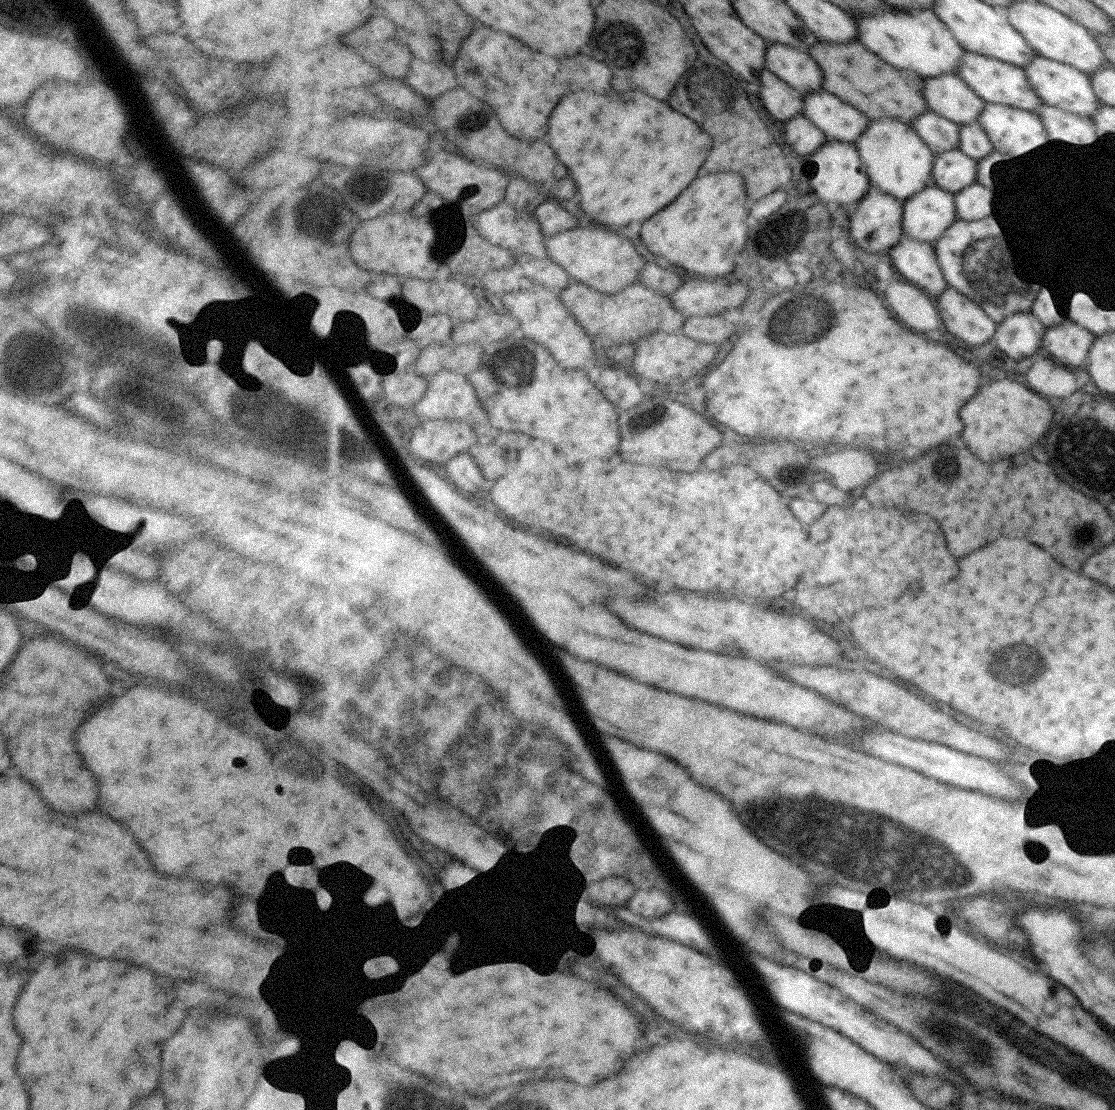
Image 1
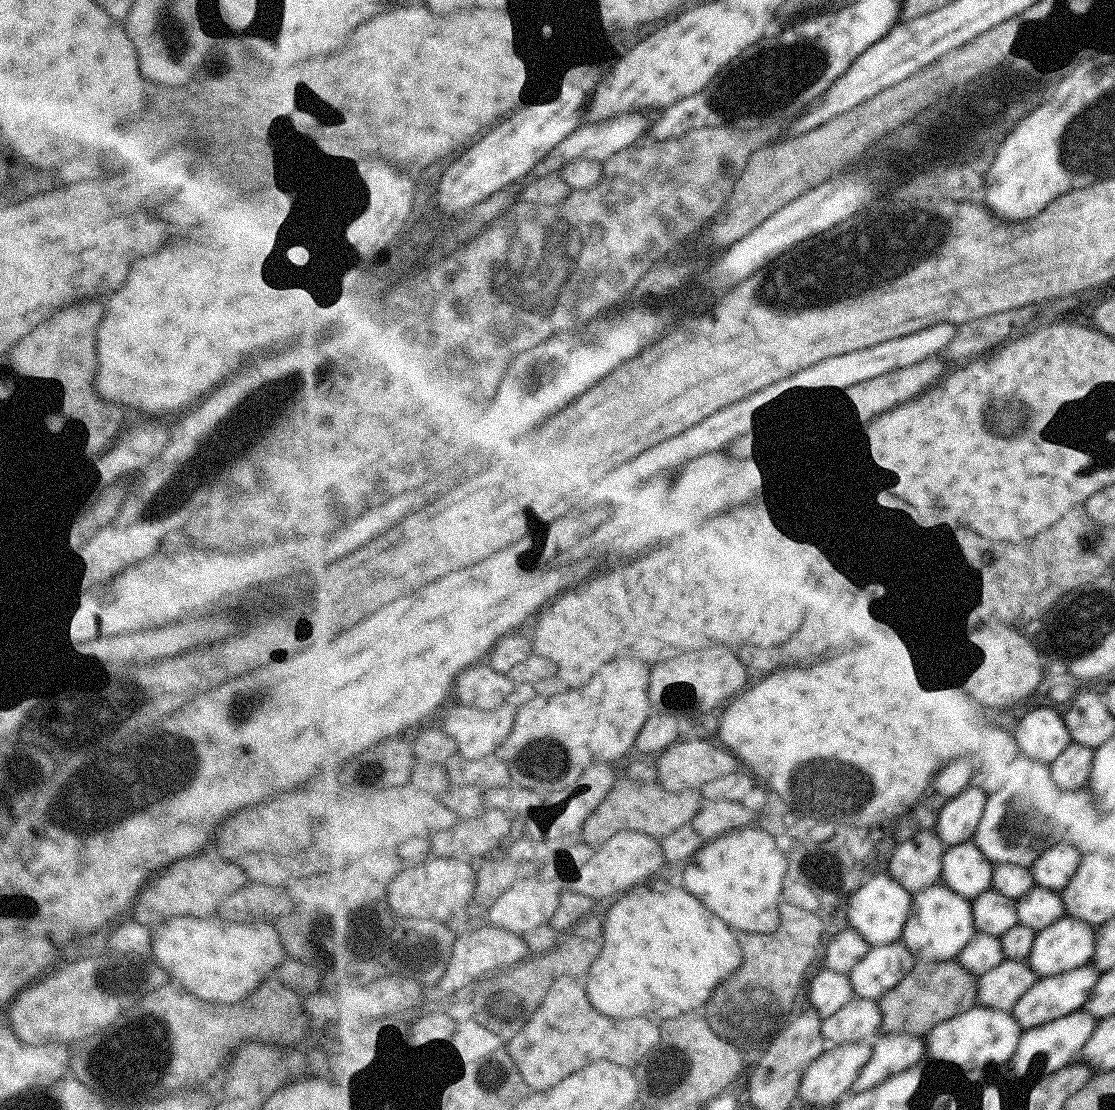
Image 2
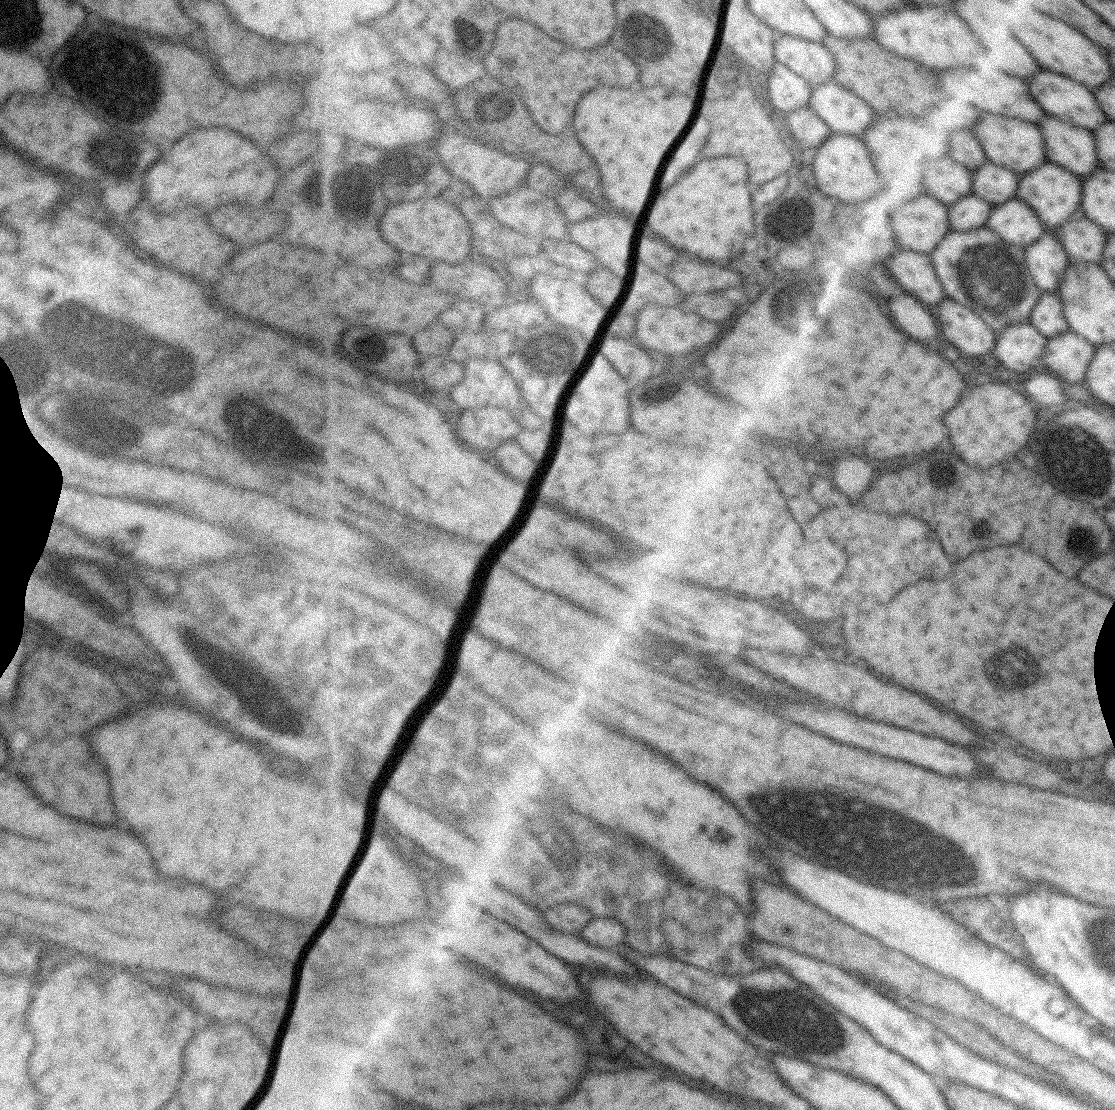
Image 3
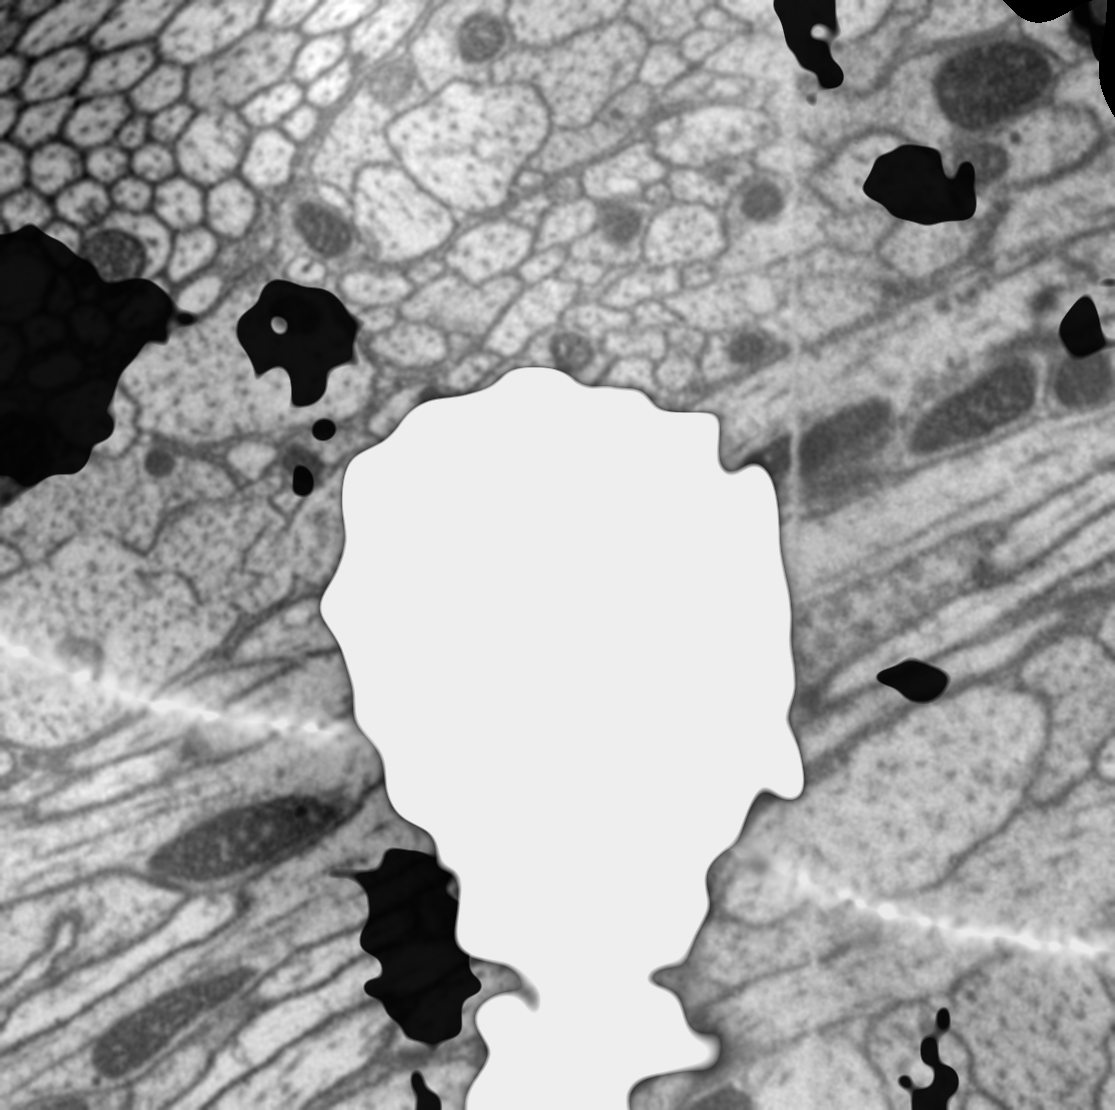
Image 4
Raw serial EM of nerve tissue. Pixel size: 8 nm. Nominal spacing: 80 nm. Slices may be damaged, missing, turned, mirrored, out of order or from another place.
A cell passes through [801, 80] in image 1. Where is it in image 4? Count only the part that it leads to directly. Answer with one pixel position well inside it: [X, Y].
[319, 53]

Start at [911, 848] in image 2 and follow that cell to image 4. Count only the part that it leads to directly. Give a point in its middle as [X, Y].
[232, 207]

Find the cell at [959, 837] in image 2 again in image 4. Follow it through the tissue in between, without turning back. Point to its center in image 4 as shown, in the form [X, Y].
[194, 249]

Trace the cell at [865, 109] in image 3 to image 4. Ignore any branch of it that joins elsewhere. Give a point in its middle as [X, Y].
[268, 109]

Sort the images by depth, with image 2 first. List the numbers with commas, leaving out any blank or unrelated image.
2, 3, 1, 4

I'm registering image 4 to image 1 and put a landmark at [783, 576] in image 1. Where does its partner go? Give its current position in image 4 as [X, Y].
[311, 565]

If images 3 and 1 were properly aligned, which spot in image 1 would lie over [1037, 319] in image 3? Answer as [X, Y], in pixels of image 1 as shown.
[1046, 313]

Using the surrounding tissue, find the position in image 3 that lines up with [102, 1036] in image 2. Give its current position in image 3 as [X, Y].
[79, 95]

